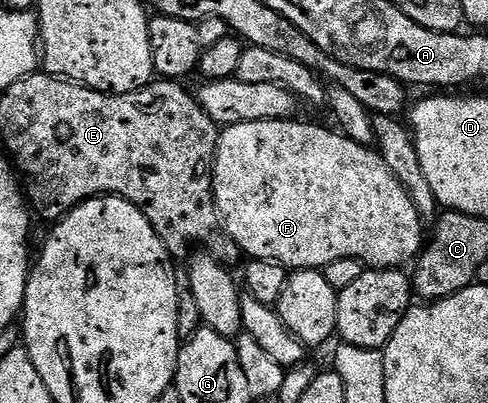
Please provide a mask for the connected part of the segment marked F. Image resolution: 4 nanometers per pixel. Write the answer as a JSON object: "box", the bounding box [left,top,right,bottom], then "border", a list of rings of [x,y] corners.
{"box":[211,118,425,271],"border":[[[266,118],[263,122],[253,124],[233,124],[226,127],[219,135],[219,147],[215,153],[215,172],[211,175],[215,185],[215,206],[219,210],[222,229],[239,245],[240,251],[248,259],[271,260],[279,262],[292,271],[318,270],[333,264],[337,260],[356,258],[367,268],[399,268],[416,257],[424,249],[423,225],[425,219],[413,204],[409,192],[389,172],[385,160],[379,155],[378,149],[357,144],[342,132],[334,129],[326,130],[323,126],[310,126],[307,122],[295,122],[281,118]]]}

